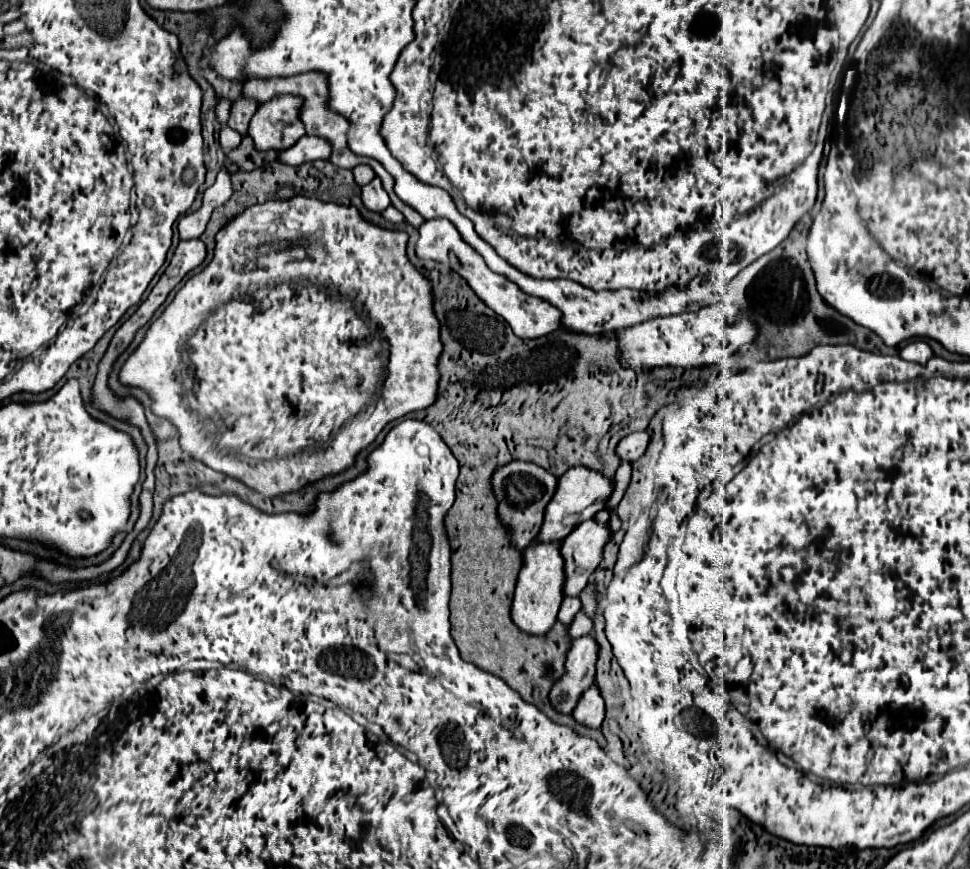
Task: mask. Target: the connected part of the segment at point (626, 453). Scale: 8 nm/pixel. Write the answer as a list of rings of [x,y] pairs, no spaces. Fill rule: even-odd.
[[[632,432],[618,442],[616,454],[622,462],[636,462],[644,454],[646,446],[648,446],[648,432]]]

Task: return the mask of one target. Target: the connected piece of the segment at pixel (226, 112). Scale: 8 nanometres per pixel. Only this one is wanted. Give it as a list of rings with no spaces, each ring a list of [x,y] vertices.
[[[218,98],[218,104],[216,104],[216,120],[218,120],[222,126],[228,124],[230,114],[232,114],[232,106],[234,106],[234,100]]]

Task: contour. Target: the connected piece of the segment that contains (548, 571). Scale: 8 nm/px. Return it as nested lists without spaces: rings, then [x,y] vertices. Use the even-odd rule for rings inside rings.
[[[560,542],[534,544],[524,552],[524,566],[518,574],[514,600],[512,600],[512,622],[530,636],[546,634],[556,624],[556,614],[564,598],[564,560],[560,556]]]

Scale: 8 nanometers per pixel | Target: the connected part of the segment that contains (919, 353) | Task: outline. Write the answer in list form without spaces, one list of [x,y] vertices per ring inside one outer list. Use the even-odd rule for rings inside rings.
[[[914,340],[900,350],[900,358],[910,360],[910,362],[918,362],[918,364],[926,364],[930,360],[930,356],[932,356],[932,348],[922,340]]]

